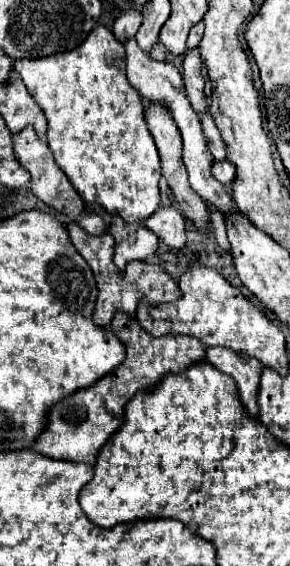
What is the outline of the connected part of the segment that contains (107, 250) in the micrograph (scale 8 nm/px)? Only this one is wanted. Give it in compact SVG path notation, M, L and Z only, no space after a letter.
M70 222L68 234L70 234L70 240L76 246L76 250L92 266L92 272L94 272L94 278L98 284L98 300L96 300L96 308L94 308L94 316L92 316L94 324L108 326L114 316L114 310L122 310L122 312L134 316L140 300L148 300L150 304L158 304L158 302L174 302L180 298L178 284L170 278L170 274L160 264L148 264L144 260L134 260L126 266L126 272L120 274L120 270L112 262L114 238L108 232L100 234L100 236L90 236L76 222Z

